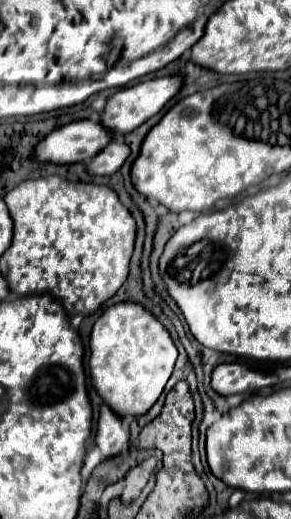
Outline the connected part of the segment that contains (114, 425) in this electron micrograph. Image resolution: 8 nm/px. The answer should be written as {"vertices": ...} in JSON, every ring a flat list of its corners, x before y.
{"vertices":[[102,406,96,426,96,438,94,438,96,448,102,452,102,460,118,456,126,440,128,440,128,430,124,422,110,408]]}

